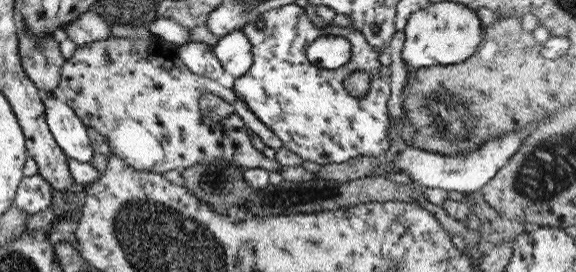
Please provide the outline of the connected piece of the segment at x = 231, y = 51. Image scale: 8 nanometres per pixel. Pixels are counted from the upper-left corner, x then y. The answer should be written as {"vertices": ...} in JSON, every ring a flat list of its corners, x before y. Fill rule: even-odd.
{"vertices":[[241,30,219,37,217,44,211,49,222,64,224,72,235,78,247,72,252,65,252,44]]}

